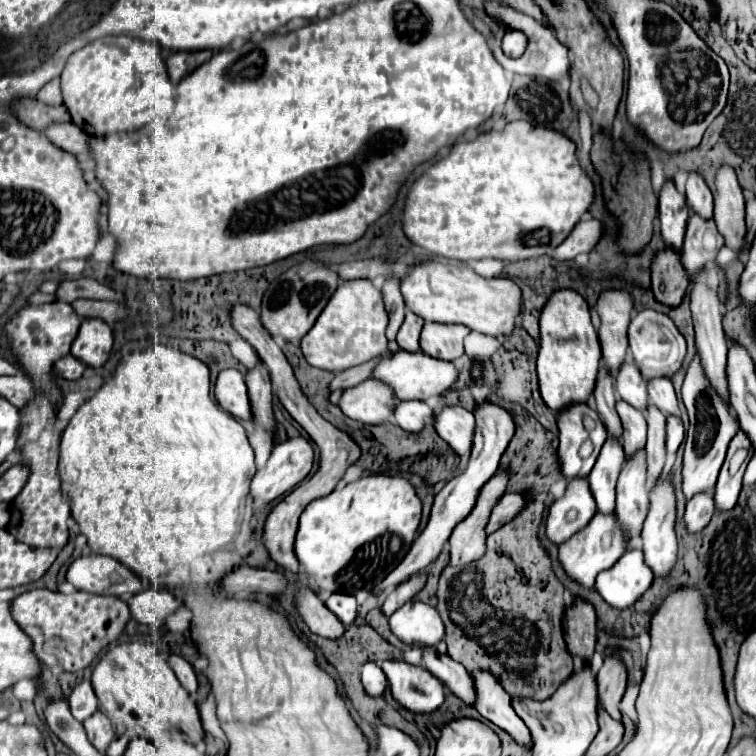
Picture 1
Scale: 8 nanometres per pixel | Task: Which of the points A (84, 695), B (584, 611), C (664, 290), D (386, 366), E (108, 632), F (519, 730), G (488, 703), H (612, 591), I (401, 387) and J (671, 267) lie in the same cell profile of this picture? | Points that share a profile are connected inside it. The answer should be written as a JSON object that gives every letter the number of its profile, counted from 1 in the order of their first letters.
{"A":1,"B":2,"C":3,"D":4,"E":5,"F":6,"G":6,"H":7,"I":4,"J":3}

